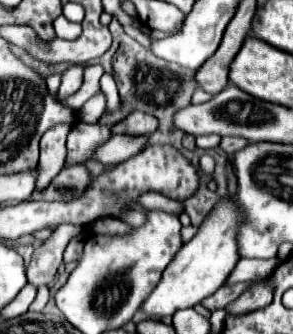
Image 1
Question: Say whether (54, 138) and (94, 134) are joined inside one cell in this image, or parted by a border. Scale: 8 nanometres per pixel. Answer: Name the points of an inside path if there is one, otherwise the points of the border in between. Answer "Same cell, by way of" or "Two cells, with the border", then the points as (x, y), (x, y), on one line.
Two cells, with the border (63, 168), (67, 152), (66, 140), (69, 136), (69, 133), (71, 132), (70, 126)

